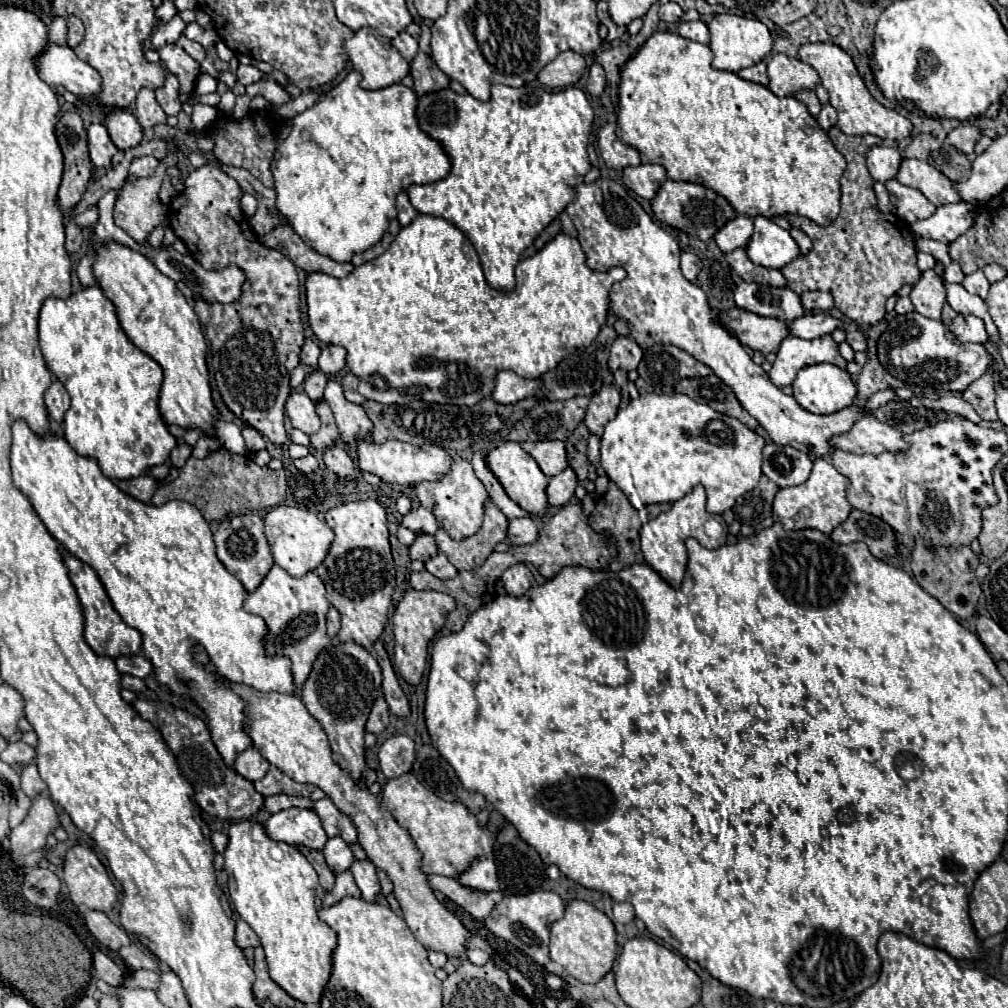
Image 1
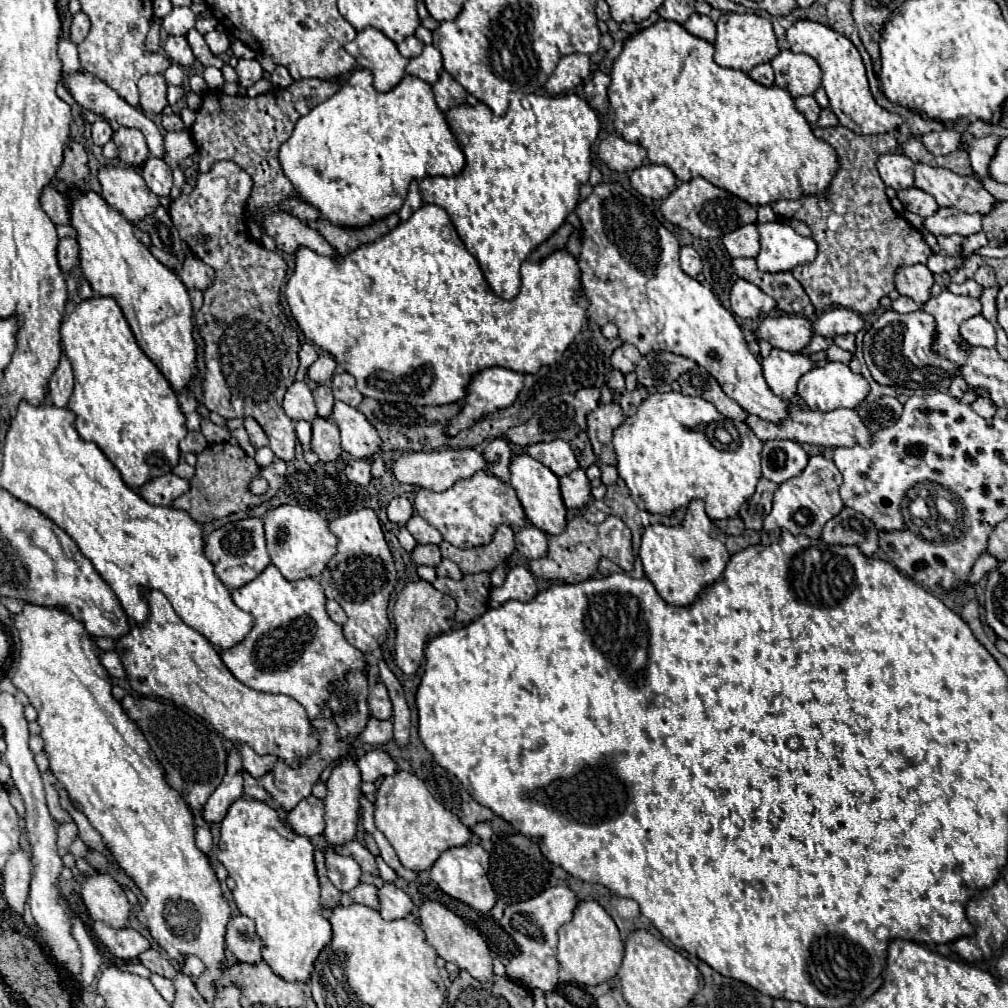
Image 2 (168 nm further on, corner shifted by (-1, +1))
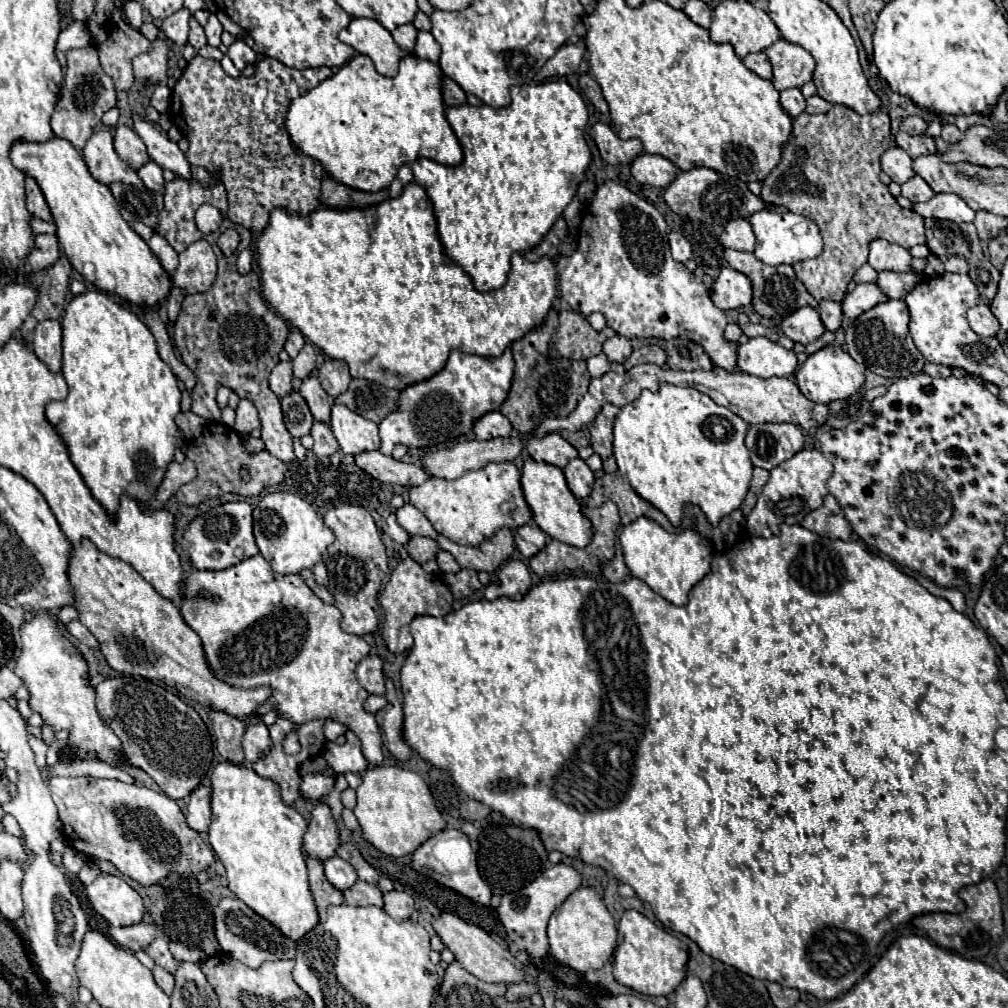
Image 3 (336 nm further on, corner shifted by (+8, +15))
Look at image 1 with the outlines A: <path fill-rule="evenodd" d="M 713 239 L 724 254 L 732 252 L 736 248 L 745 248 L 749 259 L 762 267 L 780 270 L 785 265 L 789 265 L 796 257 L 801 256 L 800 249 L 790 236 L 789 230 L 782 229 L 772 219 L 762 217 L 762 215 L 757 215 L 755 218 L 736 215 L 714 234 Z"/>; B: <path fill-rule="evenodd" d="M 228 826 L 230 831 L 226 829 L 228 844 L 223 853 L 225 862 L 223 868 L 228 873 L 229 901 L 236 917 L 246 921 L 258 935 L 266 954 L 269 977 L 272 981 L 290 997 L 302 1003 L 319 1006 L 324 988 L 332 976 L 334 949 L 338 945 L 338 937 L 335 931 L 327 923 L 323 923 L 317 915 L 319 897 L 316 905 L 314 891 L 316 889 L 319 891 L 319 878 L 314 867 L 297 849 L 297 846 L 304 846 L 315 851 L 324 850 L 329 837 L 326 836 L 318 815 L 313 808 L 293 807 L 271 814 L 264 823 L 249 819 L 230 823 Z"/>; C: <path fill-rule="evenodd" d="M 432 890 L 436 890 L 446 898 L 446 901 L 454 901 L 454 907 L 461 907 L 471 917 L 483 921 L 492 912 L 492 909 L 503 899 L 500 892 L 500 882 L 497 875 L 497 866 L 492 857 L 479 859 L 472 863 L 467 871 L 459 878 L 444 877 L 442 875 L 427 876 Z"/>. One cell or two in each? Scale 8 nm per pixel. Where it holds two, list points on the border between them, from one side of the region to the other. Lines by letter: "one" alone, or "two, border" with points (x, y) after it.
A: two, border (753, 218), (753, 229), (745, 247)
B: two, border (261, 823), (263, 831), (269, 838), (296, 846)
C: two, border (456, 879), (477, 890), (498, 890)

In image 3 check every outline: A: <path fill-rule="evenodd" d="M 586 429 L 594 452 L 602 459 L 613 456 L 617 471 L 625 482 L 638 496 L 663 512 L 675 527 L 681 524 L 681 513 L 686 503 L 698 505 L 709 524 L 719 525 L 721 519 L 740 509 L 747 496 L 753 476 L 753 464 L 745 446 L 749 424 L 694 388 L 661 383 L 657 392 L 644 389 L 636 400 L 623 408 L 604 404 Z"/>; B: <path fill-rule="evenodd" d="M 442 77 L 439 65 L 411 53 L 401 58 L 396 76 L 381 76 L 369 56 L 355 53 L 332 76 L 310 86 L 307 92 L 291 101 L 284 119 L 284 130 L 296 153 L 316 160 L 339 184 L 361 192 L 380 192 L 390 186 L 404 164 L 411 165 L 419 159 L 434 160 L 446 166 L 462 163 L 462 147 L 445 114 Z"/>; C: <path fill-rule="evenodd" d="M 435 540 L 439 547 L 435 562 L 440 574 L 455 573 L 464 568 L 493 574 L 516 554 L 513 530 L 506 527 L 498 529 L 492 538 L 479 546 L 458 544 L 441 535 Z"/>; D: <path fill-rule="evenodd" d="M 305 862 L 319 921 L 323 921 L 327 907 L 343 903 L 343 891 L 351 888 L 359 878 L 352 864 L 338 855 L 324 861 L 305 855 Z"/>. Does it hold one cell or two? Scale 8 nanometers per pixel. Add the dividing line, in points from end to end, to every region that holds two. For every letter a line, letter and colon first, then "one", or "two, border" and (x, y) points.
A: two, border (620, 408), (612, 420), (613, 455)
B: one
C: two, border (439, 549), (445, 549), (461, 568)
D: two, border (323, 861), (325, 877), (333, 886), (342, 891)

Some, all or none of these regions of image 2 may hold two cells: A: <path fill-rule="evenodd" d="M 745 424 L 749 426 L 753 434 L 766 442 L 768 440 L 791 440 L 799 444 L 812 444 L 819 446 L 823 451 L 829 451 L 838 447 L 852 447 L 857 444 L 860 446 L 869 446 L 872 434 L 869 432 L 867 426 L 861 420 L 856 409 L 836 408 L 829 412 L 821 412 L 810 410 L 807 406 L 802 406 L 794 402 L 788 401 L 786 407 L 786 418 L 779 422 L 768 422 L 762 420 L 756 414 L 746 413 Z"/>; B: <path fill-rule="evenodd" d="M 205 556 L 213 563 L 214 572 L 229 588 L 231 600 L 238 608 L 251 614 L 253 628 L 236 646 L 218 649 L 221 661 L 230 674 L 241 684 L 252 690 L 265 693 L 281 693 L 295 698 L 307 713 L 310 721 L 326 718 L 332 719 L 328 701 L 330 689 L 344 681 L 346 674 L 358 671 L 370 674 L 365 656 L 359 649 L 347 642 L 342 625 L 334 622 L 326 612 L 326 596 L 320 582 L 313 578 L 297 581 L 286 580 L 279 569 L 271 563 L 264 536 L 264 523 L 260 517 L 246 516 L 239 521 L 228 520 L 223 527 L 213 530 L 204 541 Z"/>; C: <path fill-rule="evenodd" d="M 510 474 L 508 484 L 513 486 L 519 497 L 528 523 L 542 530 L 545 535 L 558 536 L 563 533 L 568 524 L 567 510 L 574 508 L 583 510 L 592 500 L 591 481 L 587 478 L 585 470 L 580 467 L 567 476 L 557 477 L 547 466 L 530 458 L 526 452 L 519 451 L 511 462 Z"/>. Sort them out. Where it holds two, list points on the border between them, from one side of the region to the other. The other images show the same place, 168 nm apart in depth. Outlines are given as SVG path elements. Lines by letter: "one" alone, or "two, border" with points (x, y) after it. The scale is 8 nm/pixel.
A: one
B: two, border (270, 563), (253, 579), (230, 591)
C: two, border (560, 477), (560, 493), (564, 506), (567, 509)

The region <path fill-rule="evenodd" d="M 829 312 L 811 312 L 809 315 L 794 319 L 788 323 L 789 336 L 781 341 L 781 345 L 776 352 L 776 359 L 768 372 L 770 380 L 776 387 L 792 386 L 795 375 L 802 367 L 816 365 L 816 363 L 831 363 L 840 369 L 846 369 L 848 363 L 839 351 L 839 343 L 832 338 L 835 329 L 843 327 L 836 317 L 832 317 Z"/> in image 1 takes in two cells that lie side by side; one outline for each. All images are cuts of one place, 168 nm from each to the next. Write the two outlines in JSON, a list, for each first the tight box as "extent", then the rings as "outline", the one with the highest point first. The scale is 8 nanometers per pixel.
[{"extent":[788,312,843,340],"outline":[[[811,312],[809,315],[794,319],[788,323],[789,336],[812,340],[822,335],[832,334],[835,329],[843,327],[836,317],[829,312]]]},{"extent":[768,334,848,387],"outline":[[[831,334],[812,340],[788,336],[781,341],[768,375],[776,387],[792,386],[795,375],[802,367],[816,363],[831,363],[840,369],[846,369],[848,365],[839,351],[839,343]]]}]

